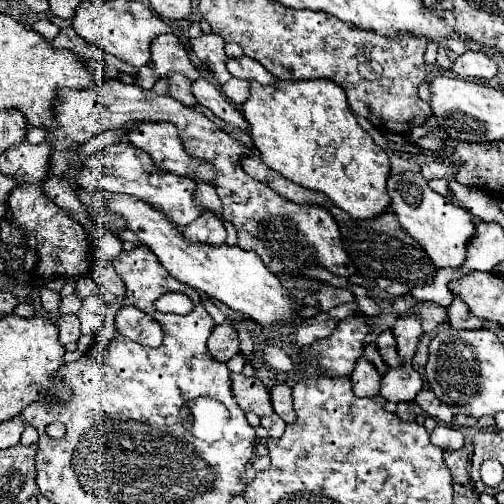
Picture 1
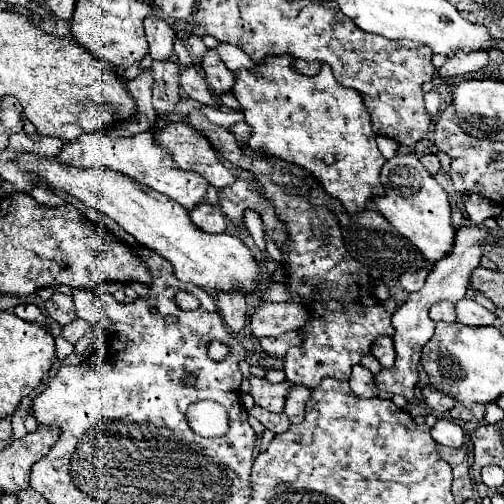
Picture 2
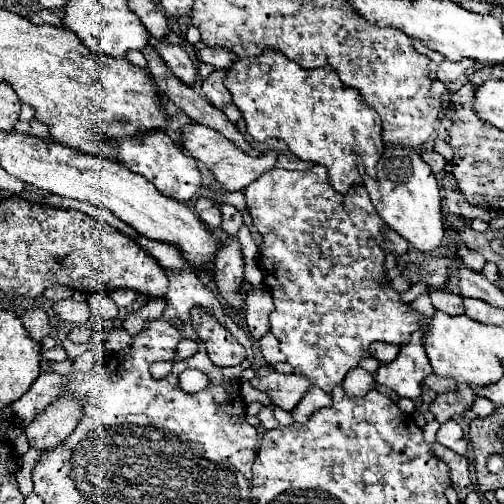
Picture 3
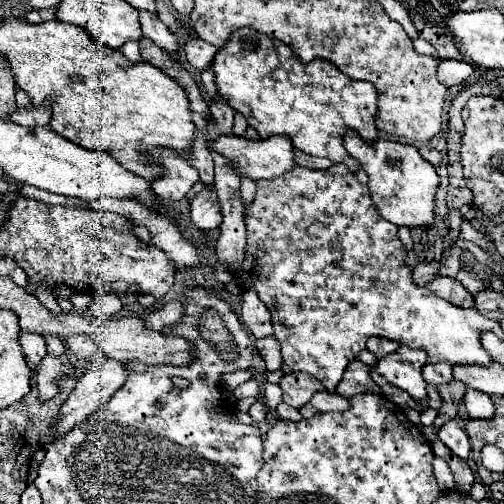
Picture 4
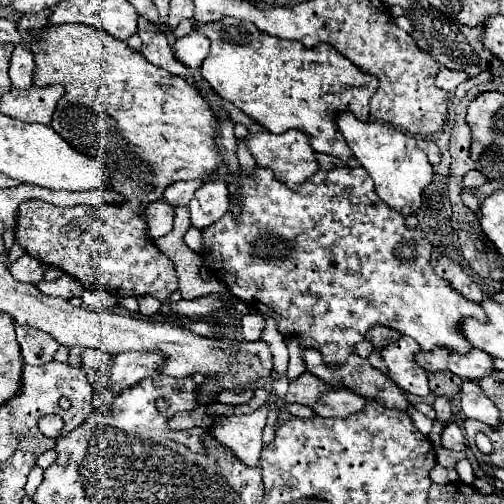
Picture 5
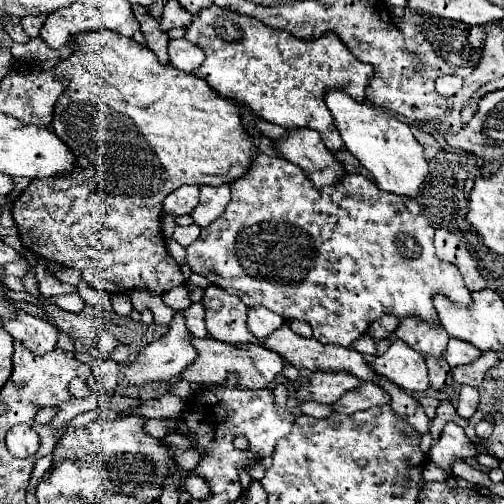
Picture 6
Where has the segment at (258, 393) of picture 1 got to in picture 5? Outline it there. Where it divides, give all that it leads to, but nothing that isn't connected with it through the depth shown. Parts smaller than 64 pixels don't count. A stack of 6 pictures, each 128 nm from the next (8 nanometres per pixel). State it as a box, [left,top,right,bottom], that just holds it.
[286,372,332,406]

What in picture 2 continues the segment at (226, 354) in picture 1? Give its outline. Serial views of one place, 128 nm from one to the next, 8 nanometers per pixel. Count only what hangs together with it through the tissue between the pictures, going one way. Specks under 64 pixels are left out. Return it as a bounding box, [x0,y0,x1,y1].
[218,292,246,334]

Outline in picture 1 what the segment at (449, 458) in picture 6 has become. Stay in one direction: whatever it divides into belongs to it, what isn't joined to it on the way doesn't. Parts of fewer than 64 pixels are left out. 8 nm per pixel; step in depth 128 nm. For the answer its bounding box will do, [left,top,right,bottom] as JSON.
[430,424,464,450]

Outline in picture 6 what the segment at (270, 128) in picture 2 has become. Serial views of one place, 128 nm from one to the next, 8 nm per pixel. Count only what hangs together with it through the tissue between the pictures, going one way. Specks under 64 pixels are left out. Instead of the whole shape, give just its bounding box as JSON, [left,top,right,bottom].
[186,8,374,152]

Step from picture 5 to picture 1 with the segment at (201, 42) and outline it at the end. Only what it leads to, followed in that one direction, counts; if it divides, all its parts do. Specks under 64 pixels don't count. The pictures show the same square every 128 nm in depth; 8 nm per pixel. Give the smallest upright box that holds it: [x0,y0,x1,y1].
[228,56,276,84]

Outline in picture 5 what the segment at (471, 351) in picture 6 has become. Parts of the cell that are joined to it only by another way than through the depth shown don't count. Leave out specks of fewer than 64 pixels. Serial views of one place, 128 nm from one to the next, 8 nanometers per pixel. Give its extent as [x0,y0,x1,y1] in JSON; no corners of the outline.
[448,350,494,380]

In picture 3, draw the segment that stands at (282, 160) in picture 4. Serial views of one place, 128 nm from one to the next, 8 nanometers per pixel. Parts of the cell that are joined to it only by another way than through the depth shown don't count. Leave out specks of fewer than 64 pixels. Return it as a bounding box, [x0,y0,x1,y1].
[180,124,276,192]

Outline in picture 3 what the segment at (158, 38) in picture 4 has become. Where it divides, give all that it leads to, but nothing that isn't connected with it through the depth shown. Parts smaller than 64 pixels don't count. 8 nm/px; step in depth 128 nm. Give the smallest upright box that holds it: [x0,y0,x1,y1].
[150,38,196,86]

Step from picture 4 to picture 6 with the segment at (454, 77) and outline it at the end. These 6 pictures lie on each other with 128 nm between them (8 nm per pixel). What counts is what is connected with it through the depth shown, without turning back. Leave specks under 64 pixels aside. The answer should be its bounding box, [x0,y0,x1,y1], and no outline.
[436,74,460,96]

